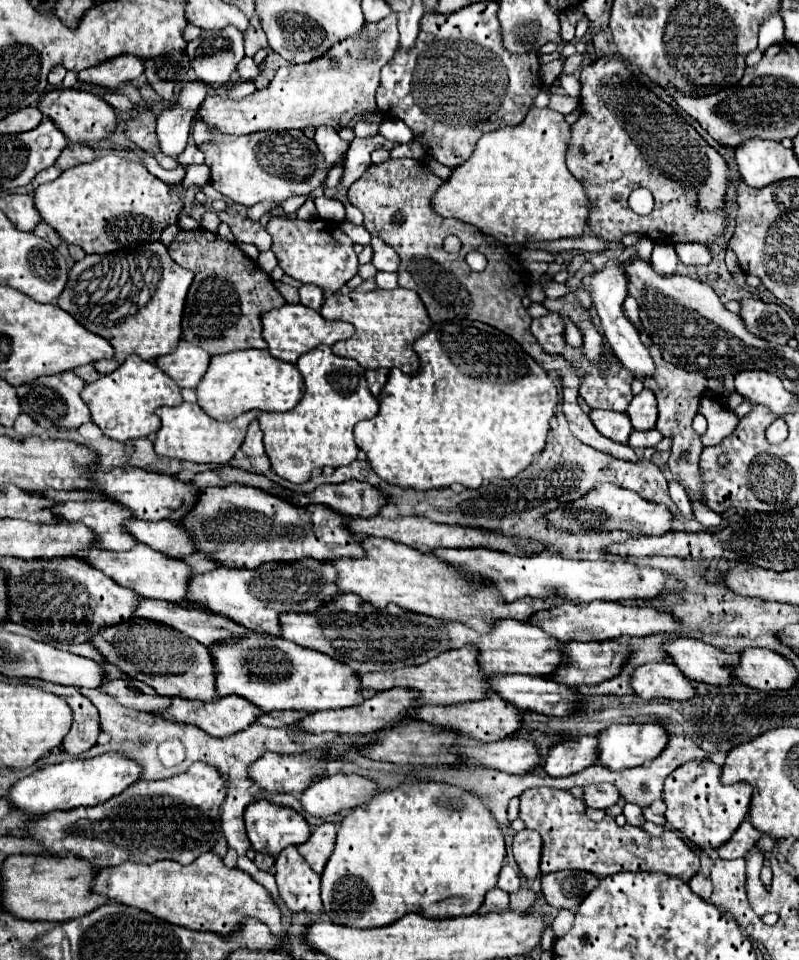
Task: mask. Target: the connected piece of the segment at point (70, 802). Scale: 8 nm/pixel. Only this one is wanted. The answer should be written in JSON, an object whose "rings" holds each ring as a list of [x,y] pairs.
{"rings":[[[103,753],[91,759],[47,765],[33,775],[17,781],[9,789],[7,797],[21,811],[29,811],[31,815],[47,815],[51,811],[69,811],[81,805],[101,805],[139,781],[141,773],[143,767],[137,761],[119,753]]]}

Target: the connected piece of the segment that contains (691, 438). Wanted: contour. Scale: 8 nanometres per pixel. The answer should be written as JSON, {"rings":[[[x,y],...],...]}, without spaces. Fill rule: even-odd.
{"rings":[[[639,333],[641,335],[641,343],[649,349],[653,361],[655,361],[655,373],[651,377],[645,377],[645,387],[651,389],[657,397],[659,403],[659,419],[657,419],[657,427],[659,431],[663,431],[665,437],[669,437],[673,441],[671,445],[671,457],[669,457],[669,471],[673,473],[673,477],[691,493],[697,495],[697,499],[701,499],[701,471],[699,471],[699,457],[703,451],[703,443],[699,439],[699,435],[693,431],[691,421],[697,415],[697,407],[699,401],[703,397],[703,393],[709,389],[709,381],[705,379],[705,375],[701,375],[701,371],[685,371],[673,363],[663,361],[661,351],[653,345],[653,341],[649,339],[647,333]]]}

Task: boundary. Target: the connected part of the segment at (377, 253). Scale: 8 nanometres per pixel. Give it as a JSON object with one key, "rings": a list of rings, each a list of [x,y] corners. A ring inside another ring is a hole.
{"rings":[[[373,237],[371,239],[371,247],[373,247],[373,267],[377,271],[397,271],[399,267],[399,259],[397,259],[397,253],[379,237]]]}

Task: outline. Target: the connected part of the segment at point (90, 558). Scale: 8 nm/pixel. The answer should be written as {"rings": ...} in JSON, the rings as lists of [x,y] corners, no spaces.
{"rings":[[[137,543],[137,547],[133,547],[133,551],[105,551],[105,549],[97,549],[97,551],[89,551],[89,555],[85,555],[85,561],[93,567],[97,567],[99,571],[103,571],[107,577],[111,577],[115,583],[119,583],[121,587],[133,589],[137,595],[145,597],[145,599],[155,599],[155,601],[167,601],[173,605],[179,605],[183,609],[201,609],[205,611],[203,605],[197,607],[197,603],[189,603],[187,601],[187,585],[189,579],[193,577],[191,567],[175,557],[169,557],[165,553],[159,553],[147,545]]]}

